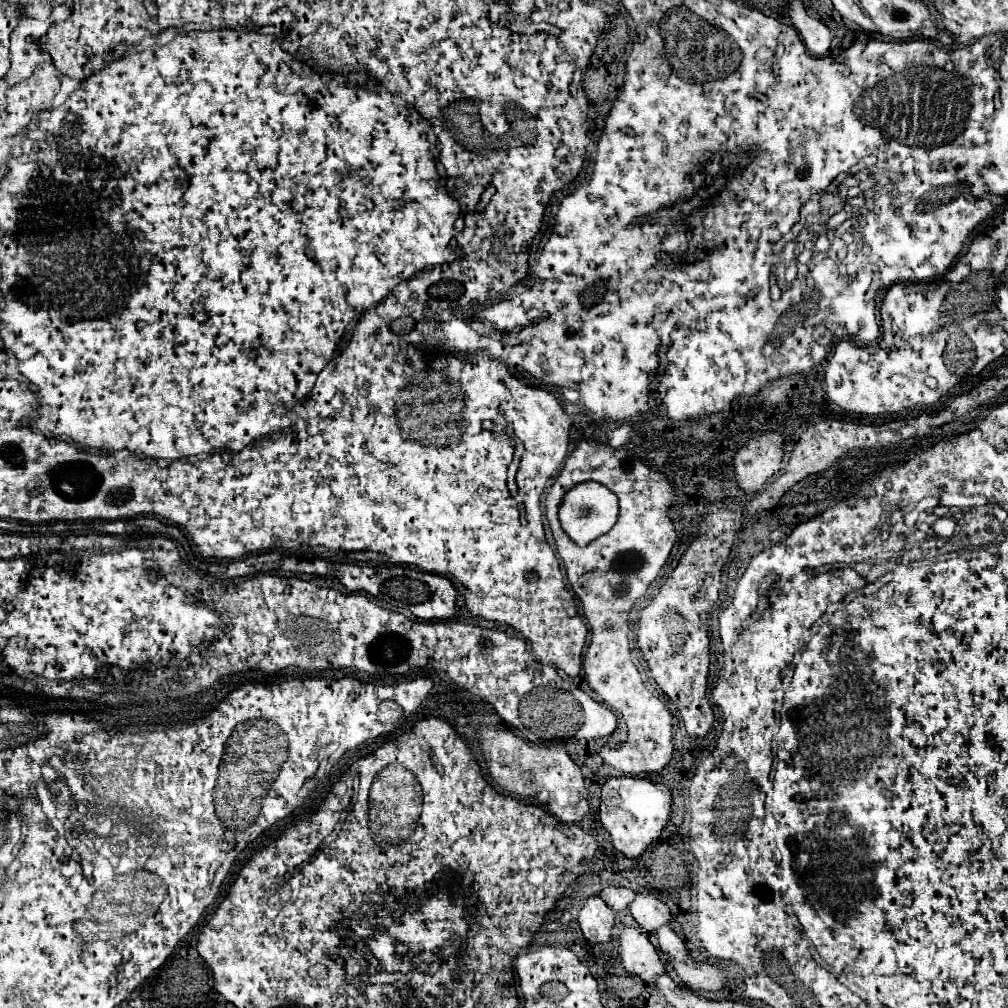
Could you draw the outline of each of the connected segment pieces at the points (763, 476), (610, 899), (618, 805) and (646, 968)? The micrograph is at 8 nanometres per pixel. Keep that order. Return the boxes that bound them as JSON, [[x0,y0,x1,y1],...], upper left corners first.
[[734,433,784,491],[598,887,634,911],[600,777,670,857],[618,927,664,983]]

